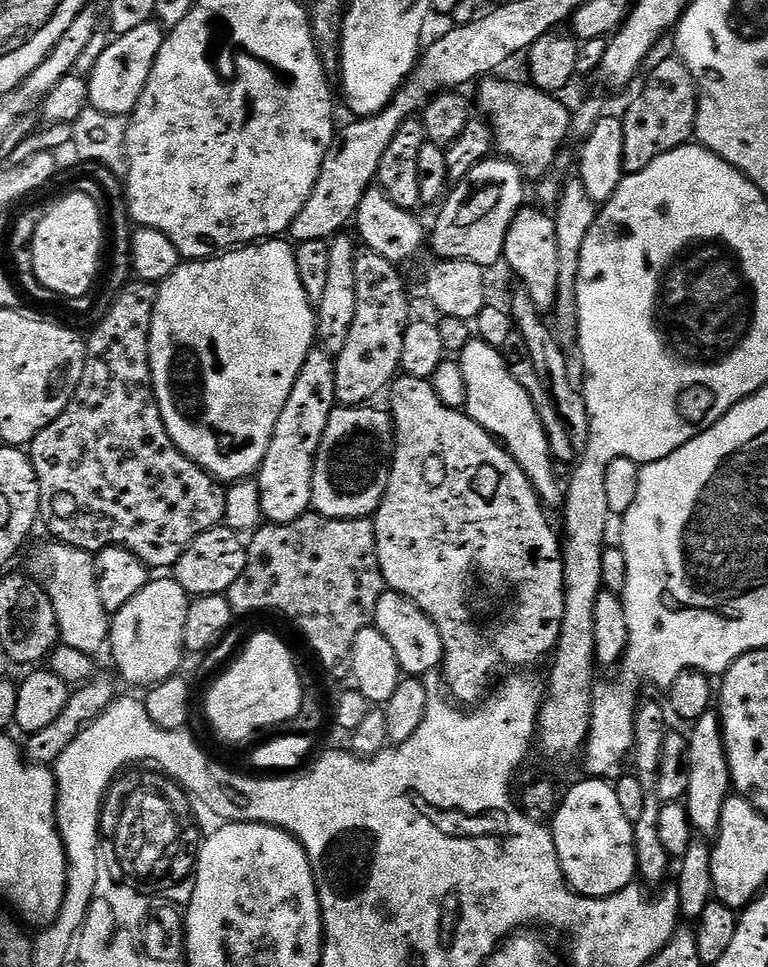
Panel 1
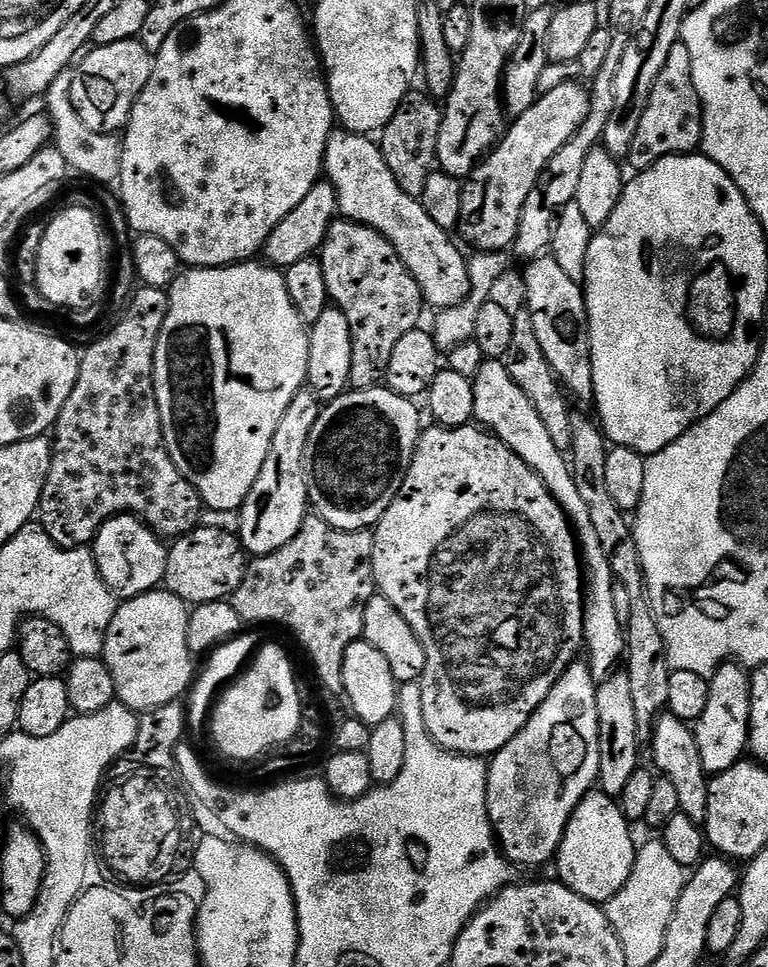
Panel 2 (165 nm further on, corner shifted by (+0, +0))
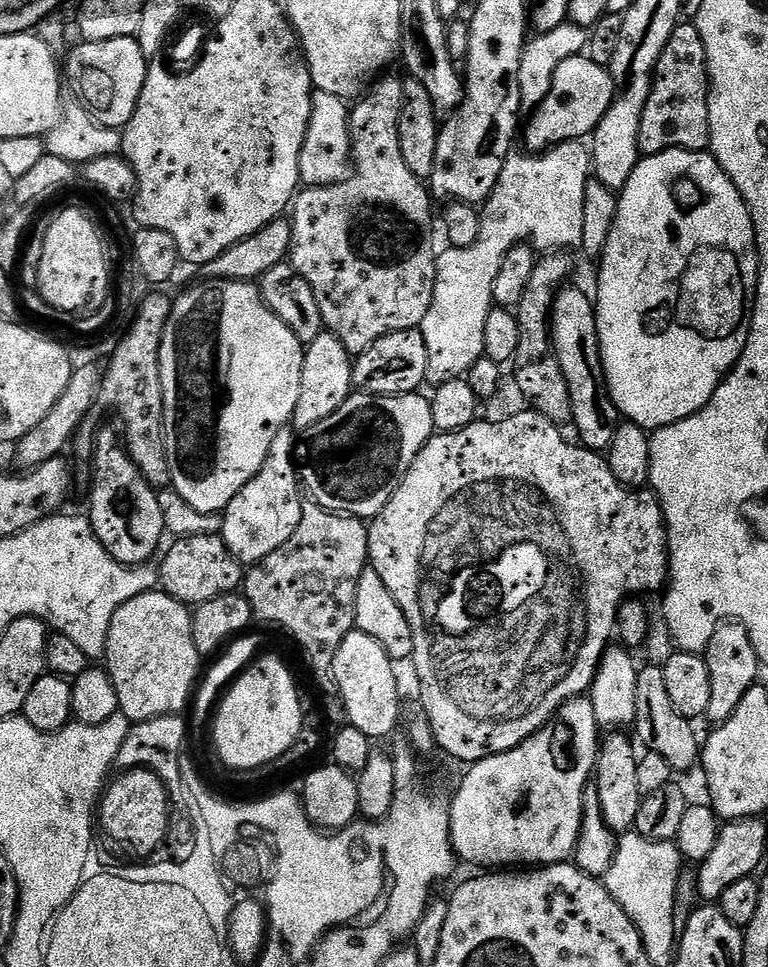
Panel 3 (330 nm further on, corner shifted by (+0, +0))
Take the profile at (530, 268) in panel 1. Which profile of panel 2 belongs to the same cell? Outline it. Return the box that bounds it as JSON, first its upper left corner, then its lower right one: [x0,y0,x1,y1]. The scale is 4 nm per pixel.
[522,254,596,405]

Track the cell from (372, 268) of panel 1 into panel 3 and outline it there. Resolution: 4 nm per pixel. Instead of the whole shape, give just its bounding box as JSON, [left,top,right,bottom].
[288,76,437,358]

